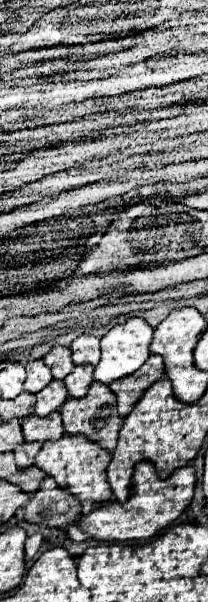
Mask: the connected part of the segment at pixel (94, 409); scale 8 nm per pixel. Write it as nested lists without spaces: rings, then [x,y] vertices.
[[[99,382],[91,384],[87,398],[81,398],[81,400],[71,398],[63,404],[61,416],[63,416],[63,426],[65,426],[67,434],[81,434],[81,436],[89,438],[91,442],[97,442],[101,448],[105,448],[109,452],[115,450],[119,430],[123,426],[123,418],[117,414],[117,398],[109,390],[109,386],[103,386]]]

